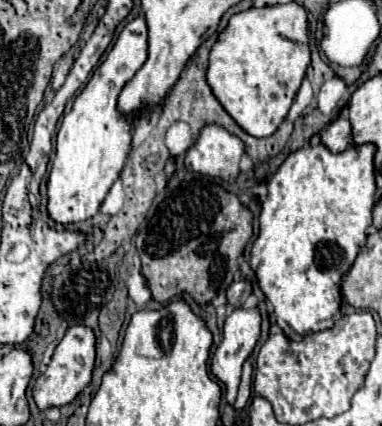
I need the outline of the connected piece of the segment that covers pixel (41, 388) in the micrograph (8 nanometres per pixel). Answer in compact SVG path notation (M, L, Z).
M74 324L66 336L58 342L56 352L52 354L52 360L42 372L34 384L32 396L36 400L36 406L40 410L46 410L50 406L64 406L70 404L88 384L92 378L92 368L94 368L94 356L96 356L96 334L92 328L84 324Z

